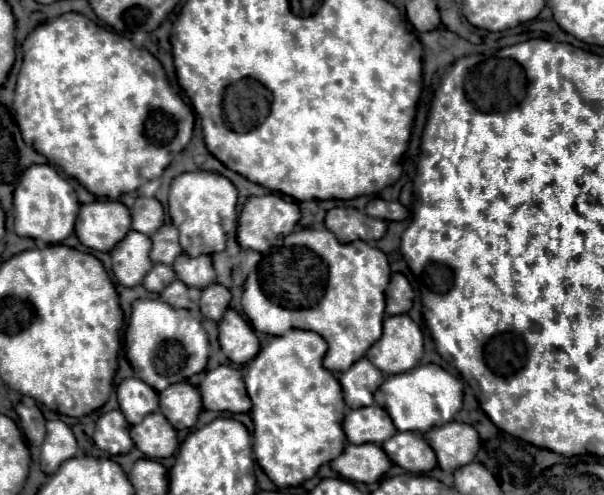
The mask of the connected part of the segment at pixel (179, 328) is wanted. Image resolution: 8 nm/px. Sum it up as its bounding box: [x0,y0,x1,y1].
[124,300,208,392]

